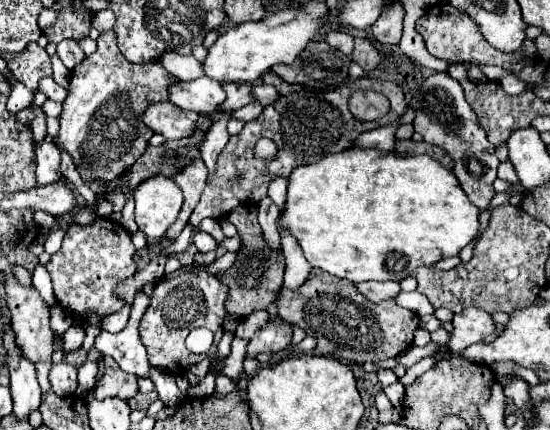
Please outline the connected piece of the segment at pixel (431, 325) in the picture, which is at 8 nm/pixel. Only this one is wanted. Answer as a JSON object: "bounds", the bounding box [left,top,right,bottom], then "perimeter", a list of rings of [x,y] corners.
{"bounds":[419,314,453,333],"perimeter":[[[432,314],[420,316],[419,318],[420,318],[421,328],[424,328],[428,330],[429,332],[433,332],[434,330],[439,329],[439,328],[444,328],[450,333],[453,332],[453,327],[452,327],[451,322],[441,323]]]}

